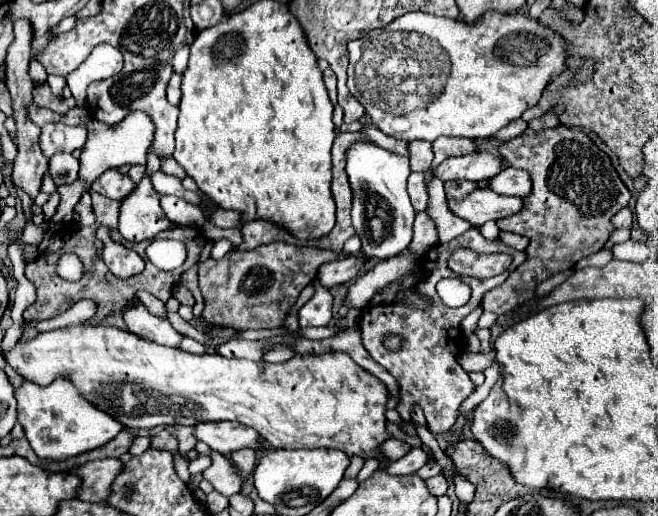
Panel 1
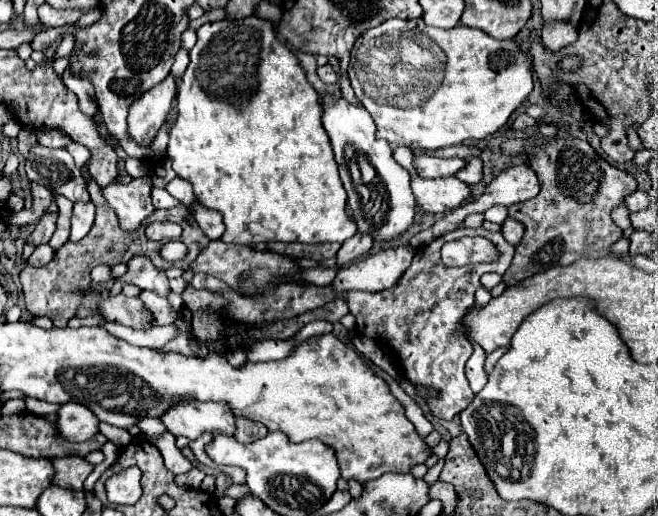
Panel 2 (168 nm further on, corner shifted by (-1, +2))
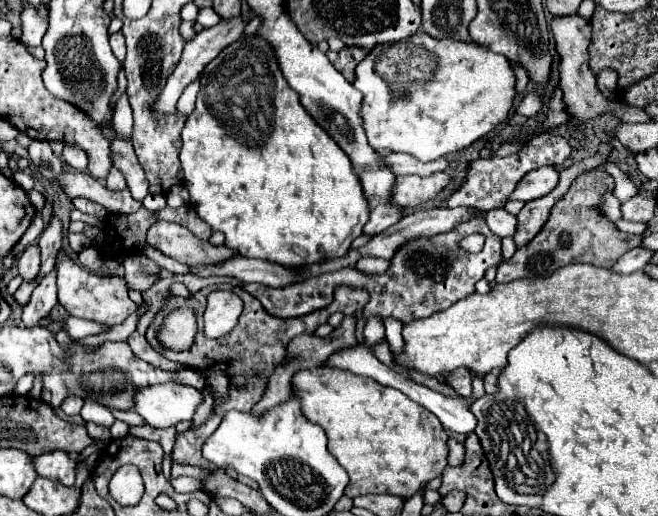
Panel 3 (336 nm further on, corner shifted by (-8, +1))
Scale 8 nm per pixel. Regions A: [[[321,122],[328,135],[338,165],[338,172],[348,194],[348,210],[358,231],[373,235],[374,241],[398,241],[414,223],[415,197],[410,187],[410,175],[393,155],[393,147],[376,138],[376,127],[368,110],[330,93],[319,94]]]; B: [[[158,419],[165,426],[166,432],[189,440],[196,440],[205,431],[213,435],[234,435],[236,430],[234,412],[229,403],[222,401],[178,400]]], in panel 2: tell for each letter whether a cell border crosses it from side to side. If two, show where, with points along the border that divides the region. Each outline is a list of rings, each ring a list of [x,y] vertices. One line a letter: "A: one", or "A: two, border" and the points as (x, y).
A: one
B: one

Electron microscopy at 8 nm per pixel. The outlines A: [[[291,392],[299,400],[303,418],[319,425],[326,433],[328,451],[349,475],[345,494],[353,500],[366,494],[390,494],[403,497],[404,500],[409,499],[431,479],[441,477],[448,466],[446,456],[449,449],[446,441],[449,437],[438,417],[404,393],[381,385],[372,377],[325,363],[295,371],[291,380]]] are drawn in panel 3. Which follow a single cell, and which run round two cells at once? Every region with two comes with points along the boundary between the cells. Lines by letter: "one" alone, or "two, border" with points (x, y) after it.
A: one

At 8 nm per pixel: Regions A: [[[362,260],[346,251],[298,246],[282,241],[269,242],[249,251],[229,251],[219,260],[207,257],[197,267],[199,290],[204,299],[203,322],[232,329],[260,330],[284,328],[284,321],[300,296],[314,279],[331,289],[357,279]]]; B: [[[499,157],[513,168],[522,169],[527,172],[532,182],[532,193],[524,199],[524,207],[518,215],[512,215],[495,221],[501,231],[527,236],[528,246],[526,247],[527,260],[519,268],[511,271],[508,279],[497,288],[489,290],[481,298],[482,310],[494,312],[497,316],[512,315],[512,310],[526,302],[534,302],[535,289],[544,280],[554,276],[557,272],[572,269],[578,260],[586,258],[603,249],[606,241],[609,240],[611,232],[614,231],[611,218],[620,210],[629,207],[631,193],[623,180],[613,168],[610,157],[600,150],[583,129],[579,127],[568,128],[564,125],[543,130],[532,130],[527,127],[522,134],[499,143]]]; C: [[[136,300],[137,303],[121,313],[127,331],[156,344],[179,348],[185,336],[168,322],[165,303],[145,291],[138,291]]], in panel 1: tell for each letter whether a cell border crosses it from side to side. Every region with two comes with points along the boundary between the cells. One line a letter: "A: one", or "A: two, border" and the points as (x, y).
A: two, border (351, 256), (322, 263), (317, 269), (317, 278)
B: one
C: two, border (137, 302), (141, 302), (154, 315), (166, 319)

